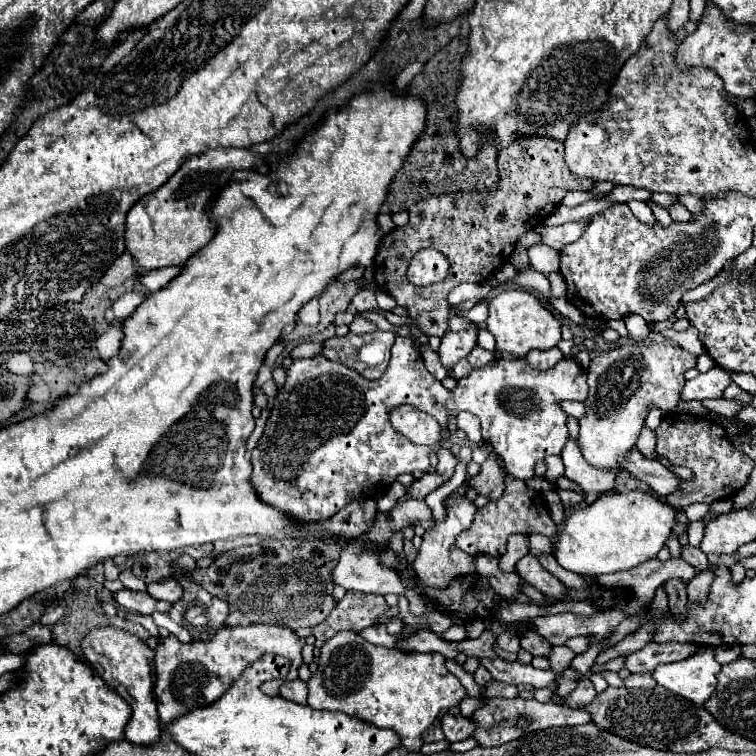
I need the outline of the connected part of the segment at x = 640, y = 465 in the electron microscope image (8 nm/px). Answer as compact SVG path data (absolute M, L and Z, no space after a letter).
M633 448L627 454L627 460L623 460L623 470L627 470L633 478L643 480L659 496L671 494L673 490L679 488L679 480L669 468L665 468L657 460L645 458L637 448Z

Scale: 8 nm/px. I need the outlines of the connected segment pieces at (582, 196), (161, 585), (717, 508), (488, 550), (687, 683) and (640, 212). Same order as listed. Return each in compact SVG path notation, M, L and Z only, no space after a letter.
M567 192L567 196L563 198L563 204L569 208L575 208L587 200L603 200L607 198L607 194L593 194L593 192Z
M165 578L159 582L151 582L147 584L147 592L157 598L157 600L167 600L167 602L177 602L181 598L181 586L175 584L173 578Z
M727 498L727 500L719 500L719 502L711 504L711 510L709 510L709 514L703 518L703 522L709 522L713 514L719 514L719 512L729 512L731 508L733 508L733 502L731 502L731 498Z
M513 476L505 478L505 492L499 500L491 500L487 506L479 508L475 514L475 520L471 524L471 528L463 530L457 536L457 548L461 548L463 552L475 556L475 554L491 554L491 556L501 556L505 554L505 544L507 544L507 536L509 534L545 534L545 536L553 536L555 534L555 524L545 508L545 500L541 496L541 492L531 490L525 480L517 480Z
M703 646L695 656L689 656L687 660L655 668L653 678L673 694L679 694L701 706L715 692L719 668L721 664L715 662L713 648Z
M629 200L627 206L631 208L631 212L635 214L637 220L641 220L643 224L655 224L655 216L651 214L649 206L645 202L637 202L637 200Z

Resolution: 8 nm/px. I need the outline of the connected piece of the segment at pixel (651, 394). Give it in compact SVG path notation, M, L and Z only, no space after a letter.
M669 342L661 344L623 344L611 352L601 352L591 360L589 366L589 396L587 396L587 416L579 420L581 432L579 432L579 446L585 456L585 460L591 466L599 468L613 468L619 472L617 458L627 454L643 428L643 422L651 408L661 408L665 414L675 412L677 404L681 400L681 390L685 386L685 372L689 368L695 368L697 356L685 352L681 346L673 346Z

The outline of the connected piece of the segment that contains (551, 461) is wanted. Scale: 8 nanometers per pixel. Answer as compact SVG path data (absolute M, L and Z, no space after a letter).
M547 456L545 462L547 462L547 474L545 474L545 478L547 478L549 484L553 486L553 490L557 490L555 480L557 480L559 476L563 476L563 462L561 462L561 456Z

